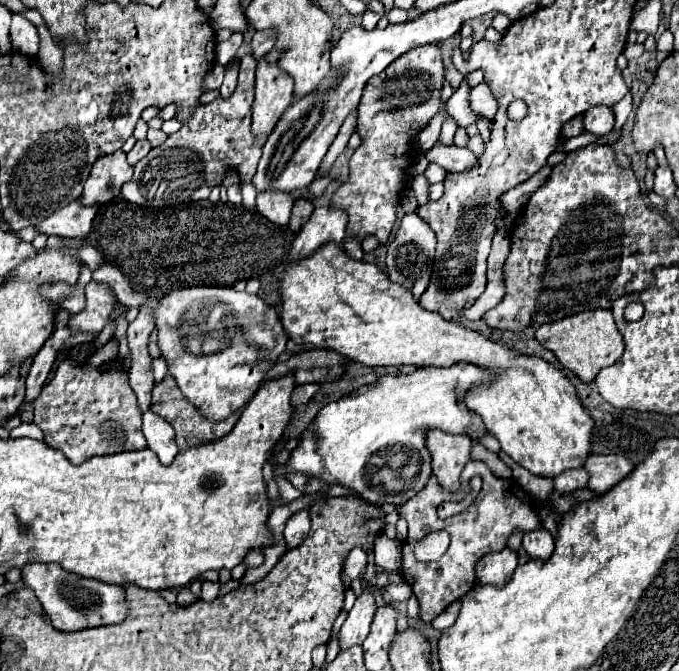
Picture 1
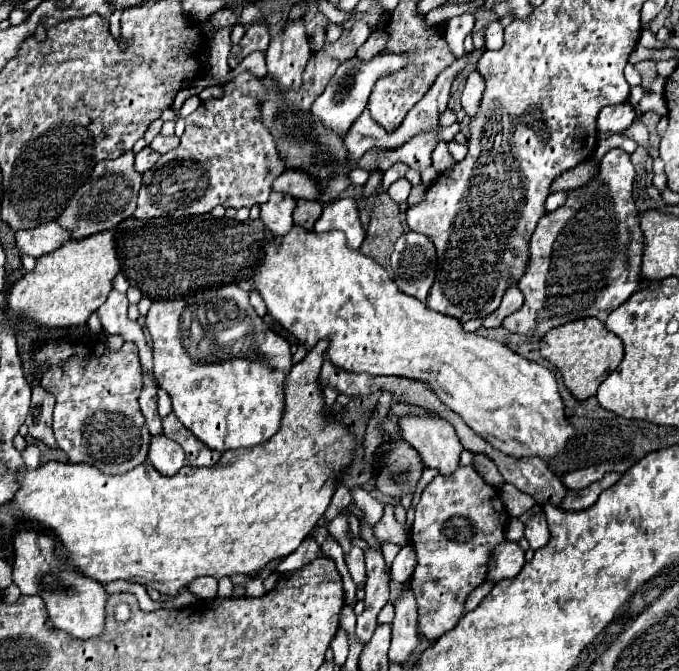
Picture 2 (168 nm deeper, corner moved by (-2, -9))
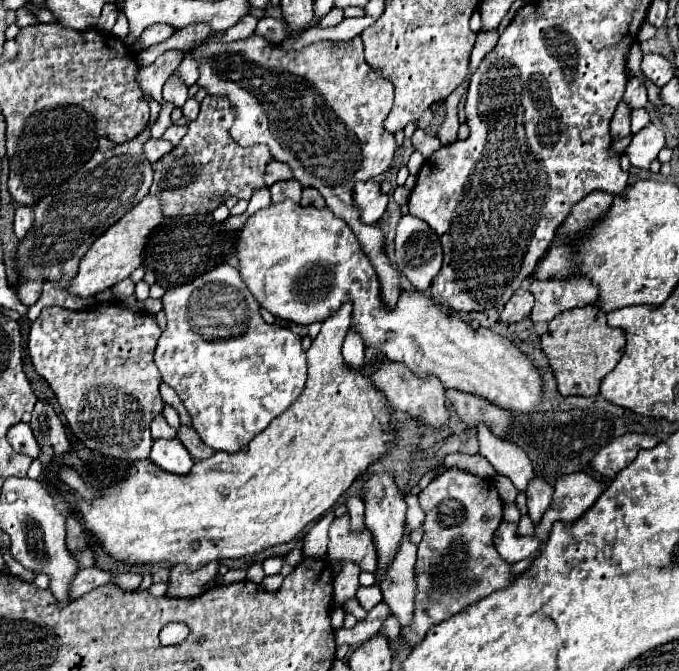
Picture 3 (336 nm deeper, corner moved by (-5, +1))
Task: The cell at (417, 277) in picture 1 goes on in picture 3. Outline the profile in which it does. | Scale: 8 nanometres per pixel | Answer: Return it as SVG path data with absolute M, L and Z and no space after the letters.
M411 214L403 216L397 224L397 236L395 236L395 264L397 264L397 268L407 276L407 280L419 292L427 292L431 286L431 280L441 270L441 262L443 262L443 250L441 250L439 236L423 220L419 220Z

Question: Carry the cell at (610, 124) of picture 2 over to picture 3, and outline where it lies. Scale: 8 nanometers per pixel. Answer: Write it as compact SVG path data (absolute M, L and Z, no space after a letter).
M629 78L623 100L631 108L643 108L643 104L647 104L647 86L643 84L641 78Z

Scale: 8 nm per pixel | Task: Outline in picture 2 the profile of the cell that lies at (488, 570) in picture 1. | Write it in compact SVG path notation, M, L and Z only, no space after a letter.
M504 540L500 546L494 548L492 558L488 562L486 580L498 582L504 578L514 578L524 566L524 552L516 542Z

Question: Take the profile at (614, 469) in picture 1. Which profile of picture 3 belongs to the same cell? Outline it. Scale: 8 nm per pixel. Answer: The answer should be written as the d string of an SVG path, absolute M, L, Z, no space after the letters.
M575 472L559 476L553 492L553 500L543 514L543 520L535 524L535 538L545 542L555 522L573 524L583 516L583 512L595 504L595 500L605 490L605 484L595 480L587 472Z

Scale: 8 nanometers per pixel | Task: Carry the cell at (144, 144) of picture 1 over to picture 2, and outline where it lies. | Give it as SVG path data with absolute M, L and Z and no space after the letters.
M146 146L146 148L142 148L138 154L136 154L136 170L142 174L142 172L146 172L150 166L154 166L156 164L156 160L160 158L160 154L158 152L154 152L150 146Z

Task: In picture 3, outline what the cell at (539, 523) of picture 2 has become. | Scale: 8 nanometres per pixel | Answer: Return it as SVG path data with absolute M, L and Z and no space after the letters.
M539 476L531 478L531 482L527 486L527 510L529 510L529 516L535 524L541 520L543 512L549 508L551 496L553 496L553 486L549 486Z

